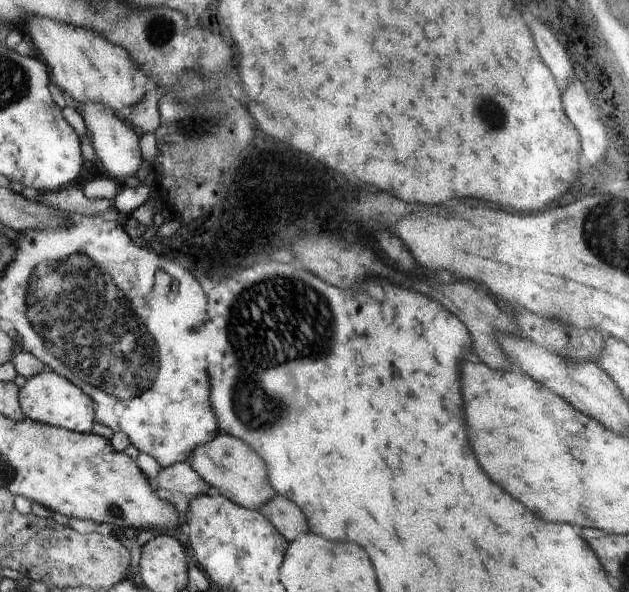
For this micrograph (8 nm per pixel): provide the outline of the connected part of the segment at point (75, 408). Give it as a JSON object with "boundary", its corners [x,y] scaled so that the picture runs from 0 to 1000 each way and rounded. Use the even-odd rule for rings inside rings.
{"boundary":[[[70,623],[54,637],[41,642],[30,657],[30,677],[43,711],[64,713],[73,718],[95,720],[116,730],[143,733],[149,718],[149,679],[108,639]]]}

